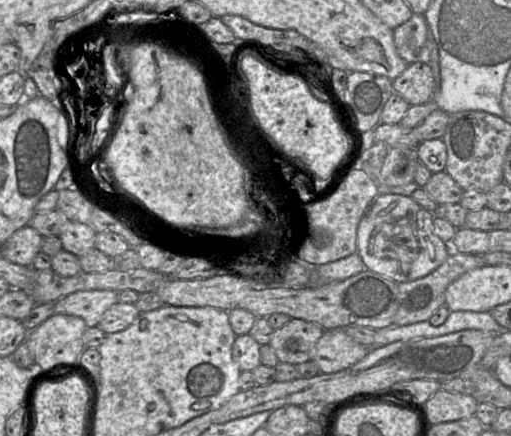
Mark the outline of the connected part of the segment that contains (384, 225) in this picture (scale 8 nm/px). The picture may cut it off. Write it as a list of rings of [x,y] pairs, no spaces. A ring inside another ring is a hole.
[[[379,193],[357,228],[357,253],[365,268],[396,283],[416,280],[438,268],[451,247],[433,232],[433,216],[411,196]]]

